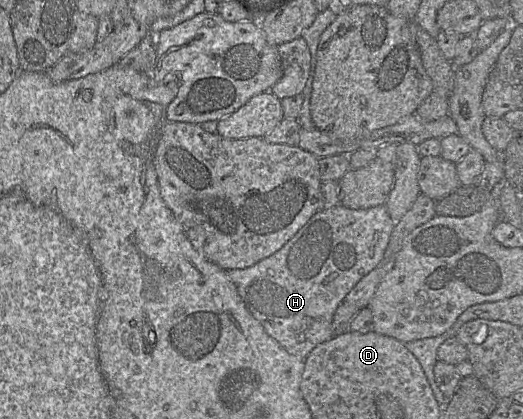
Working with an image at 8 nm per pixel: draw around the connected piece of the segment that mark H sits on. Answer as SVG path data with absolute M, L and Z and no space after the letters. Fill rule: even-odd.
M339 203L315 213L274 254L250 267L231 269L226 273L246 308L266 333L289 354L305 359L317 345L335 336L332 322L337 307L352 288L382 261L394 227L395 222L384 205L354 210Z

